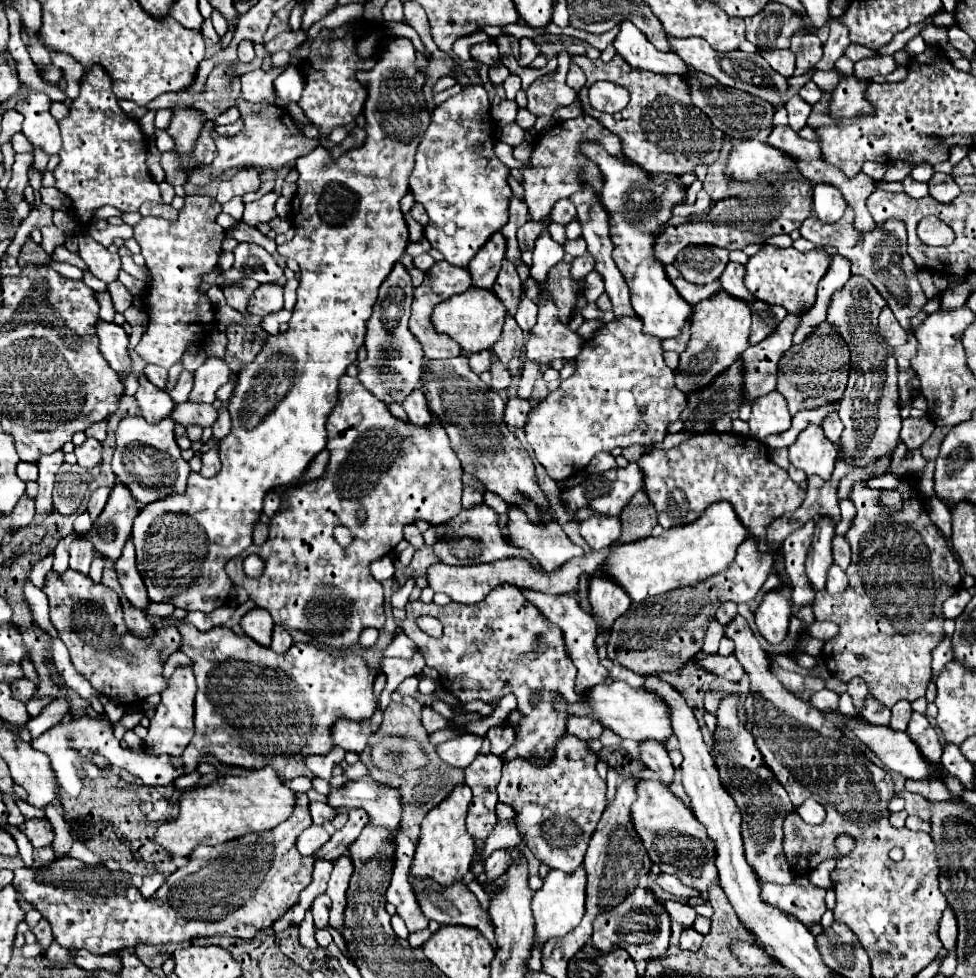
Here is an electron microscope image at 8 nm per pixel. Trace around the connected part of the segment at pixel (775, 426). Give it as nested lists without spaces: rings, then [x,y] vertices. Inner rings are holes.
[[[771,391],[757,399],[753,405],[753,413],[749,419],[749,435],[753,439],[763,441],[771,433],[783,433],[791,427],[791,415],[787,409],[787,401],[781,393]]]

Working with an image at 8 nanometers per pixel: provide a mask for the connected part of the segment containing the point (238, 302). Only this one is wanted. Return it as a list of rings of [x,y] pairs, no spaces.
[[[243,279],[243,281],[237,281],[233,287],[227,287],[225,289],[225,299],[227,303],[237,309],[241,315],[249,315],[247,313],[247,299],[249,295],[259,287],[259,283],[255,279]]]

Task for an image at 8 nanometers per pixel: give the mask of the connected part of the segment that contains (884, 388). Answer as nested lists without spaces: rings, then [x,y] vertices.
[[[853,275],[841,289],[837,289],[831,297],[831,307],[827,311],[827,323],[831,329],[841,335],[851,353],[851,369],[849,383],[839,401],[839,417],[843,419],[845,431],[839,441],[839,457],[851,467],[849,473],[839,481],[837,497],[849,499],[849,493],[855,483],[867,481],[873,475],[871,463],[881,459],[883,455],[893,457],[899,445],[901,431],[901,415],[899,415],[899,391],[897,391],[897,361],[893,357],[893,347],[889,347],[879,335],[877,317],[883,311],[887,301],[867,283],[867,279]]]

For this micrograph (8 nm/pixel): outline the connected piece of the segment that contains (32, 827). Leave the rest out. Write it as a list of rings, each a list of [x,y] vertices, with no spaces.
[[[25,821],[19,829],[27,835],[27,839],[31,841],[33,847],[43,847],[43,845],[51,843],[51,831],[45,821],[29,821],[29,823]]]

